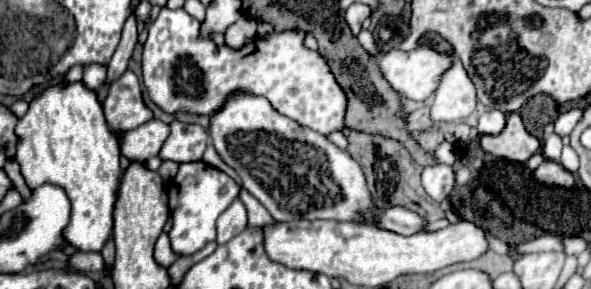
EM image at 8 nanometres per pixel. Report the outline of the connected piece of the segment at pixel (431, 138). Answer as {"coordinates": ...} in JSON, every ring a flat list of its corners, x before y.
{"coordinates":[[431,129,431,131,423,131,417,135,417,143,425,149,425,151,433,151,439,143,443,143,443,133,439,129]]}

